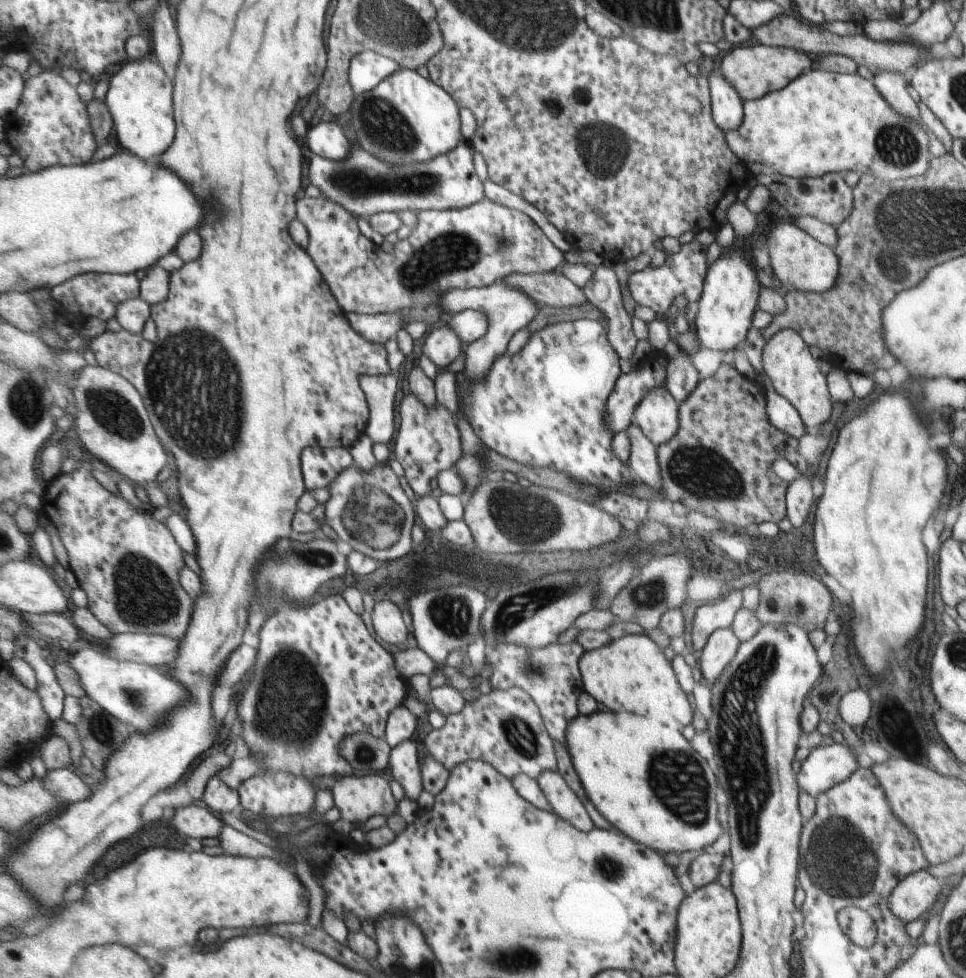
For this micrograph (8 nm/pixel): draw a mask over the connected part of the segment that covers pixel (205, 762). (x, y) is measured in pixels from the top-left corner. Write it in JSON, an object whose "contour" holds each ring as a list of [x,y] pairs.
{"contour":[[[224,752],[210,754],[210,756],[207,755],[206,758],[203,758],[202,762],[194,768],[194,772],[190,774],[190,778],[188,778],[185,784],[194,802],[201,802],[203,800],[202,794],[208,781],[230,763],[231,758],[224,754]]]}

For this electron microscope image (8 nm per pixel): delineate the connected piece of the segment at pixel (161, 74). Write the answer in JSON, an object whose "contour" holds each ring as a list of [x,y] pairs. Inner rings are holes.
{"contour":[[[149,58],[130,61],[109,76],[105,103],[110,111],[114,130],[120,144],[133,155],[146,161],[159,158],[175,137],[175,120],[172,118],[172,82],[159,64],[150,64]]]}

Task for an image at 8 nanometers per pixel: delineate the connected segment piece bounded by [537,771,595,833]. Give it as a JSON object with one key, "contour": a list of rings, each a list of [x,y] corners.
{"contour":[[[542,771],[537,783],[550,803],[551,810],[560,818],[585,833],[593,830],[595,826],[586,808],[558,772]]]}

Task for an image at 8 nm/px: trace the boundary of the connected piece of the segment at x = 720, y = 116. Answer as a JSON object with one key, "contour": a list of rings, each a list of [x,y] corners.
{"contour":[[[712,71],[707,79],[714,122],[724,132],[738,128],[743,121],[743,100],[740,95],[723,74]]]}

